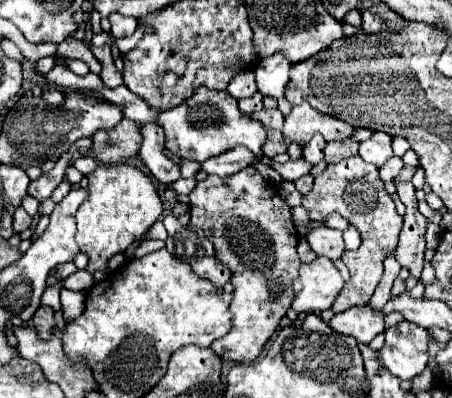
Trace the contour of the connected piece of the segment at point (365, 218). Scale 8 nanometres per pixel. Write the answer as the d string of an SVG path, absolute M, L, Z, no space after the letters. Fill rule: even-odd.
M359 155L345 159L335 165L327 165L321 175L315 177L313 189L303 197L301 205L307 209L313 221L325 219L329 213L339 213L349 221L349 225L357 227L361 235L361 245L355 251L345 251L343 261L351 273L351 281L345 283L339 297L333 303L333 313L343 313L355 305L367 305L377 283L383 275L383 261L387 255L395 253L399 243L399 233L403 225L403 217L397 213L395 203L383 189L383 181L379 179L379 169L371 163L365 163Z

